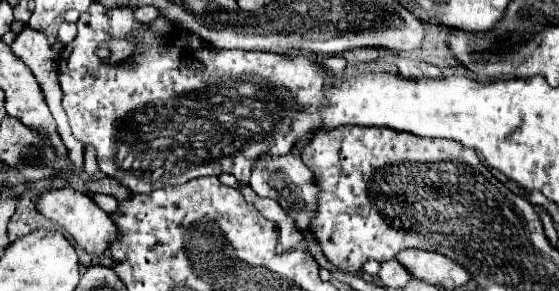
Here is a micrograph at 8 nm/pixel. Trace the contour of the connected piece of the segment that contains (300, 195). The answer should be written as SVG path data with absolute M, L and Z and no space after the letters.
M263 154L259 160L255 160L255 166L251 166L249 186L255 190L257 196L279 200L279 204L295 218L299 230L309 228L309 218L315 214L315 202L317 202L319 188L313 182L311 170L301 162L299 156L295 156L295 154L285 154L285 156Z

